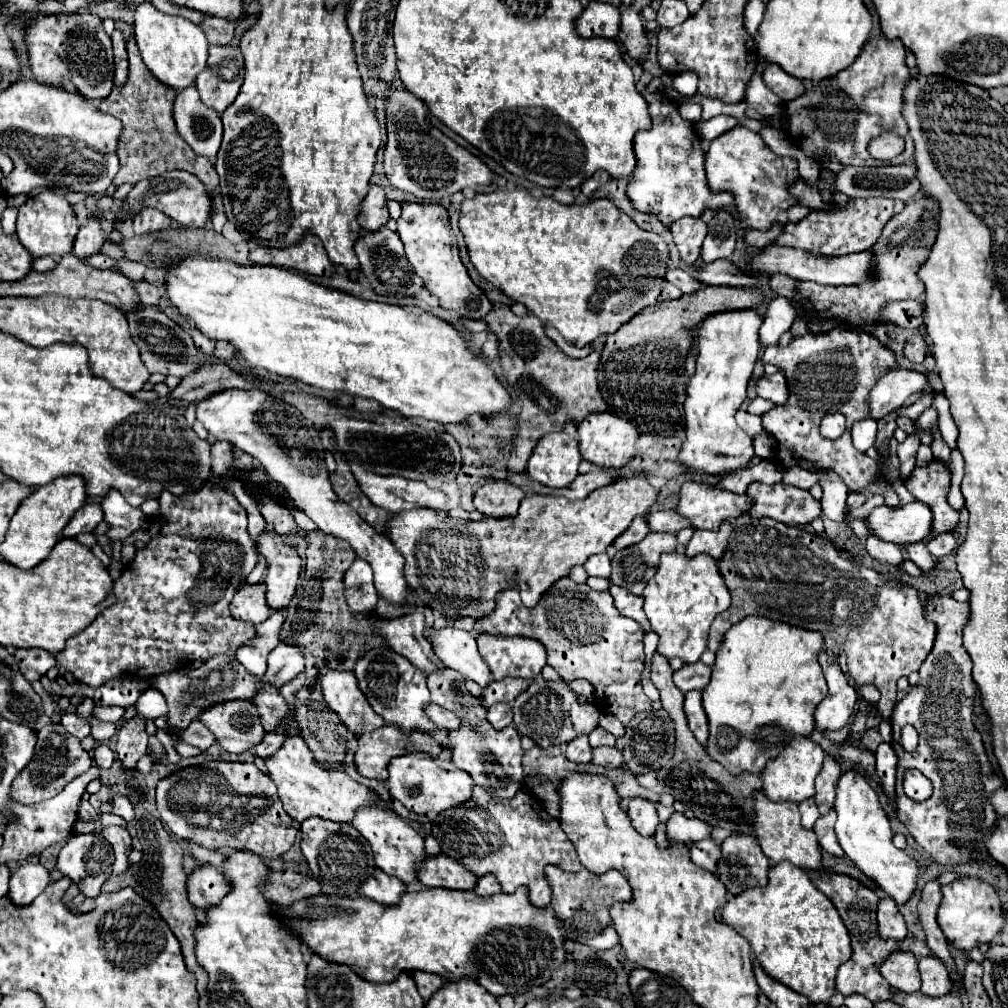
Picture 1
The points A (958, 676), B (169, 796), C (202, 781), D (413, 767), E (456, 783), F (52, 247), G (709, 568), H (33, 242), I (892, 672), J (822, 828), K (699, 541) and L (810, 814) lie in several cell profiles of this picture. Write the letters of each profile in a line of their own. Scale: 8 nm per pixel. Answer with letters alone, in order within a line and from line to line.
A
B C
D E
F H
G
I
J
K
L

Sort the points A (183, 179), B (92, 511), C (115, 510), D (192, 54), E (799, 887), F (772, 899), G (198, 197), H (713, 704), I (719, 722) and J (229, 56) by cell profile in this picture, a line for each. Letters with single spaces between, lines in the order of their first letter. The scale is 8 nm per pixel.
A G
B
C
D
E F
H I
J

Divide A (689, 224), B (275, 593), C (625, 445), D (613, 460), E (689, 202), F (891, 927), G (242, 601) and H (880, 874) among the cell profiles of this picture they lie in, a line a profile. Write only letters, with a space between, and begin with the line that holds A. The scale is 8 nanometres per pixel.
A
B
C D
E
F
G
H

